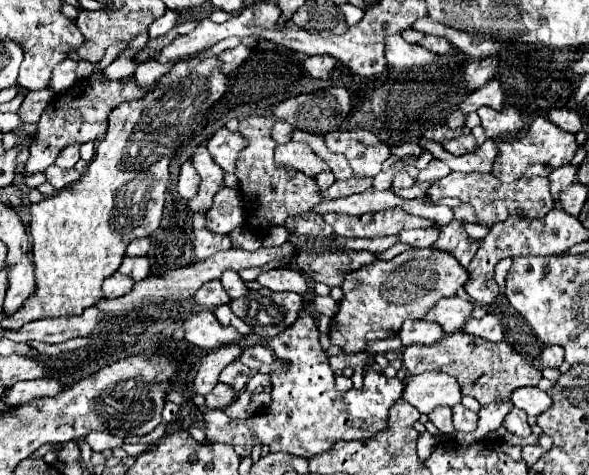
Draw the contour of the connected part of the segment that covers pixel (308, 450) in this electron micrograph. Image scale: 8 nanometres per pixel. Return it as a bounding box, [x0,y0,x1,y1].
[207,299,403,459]

